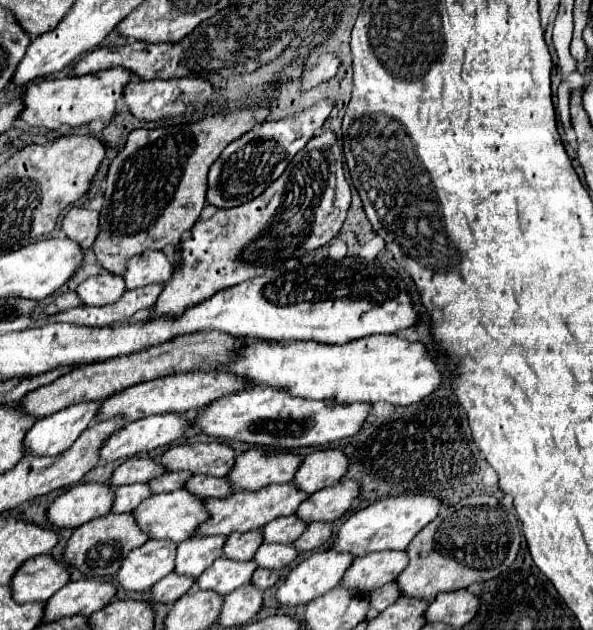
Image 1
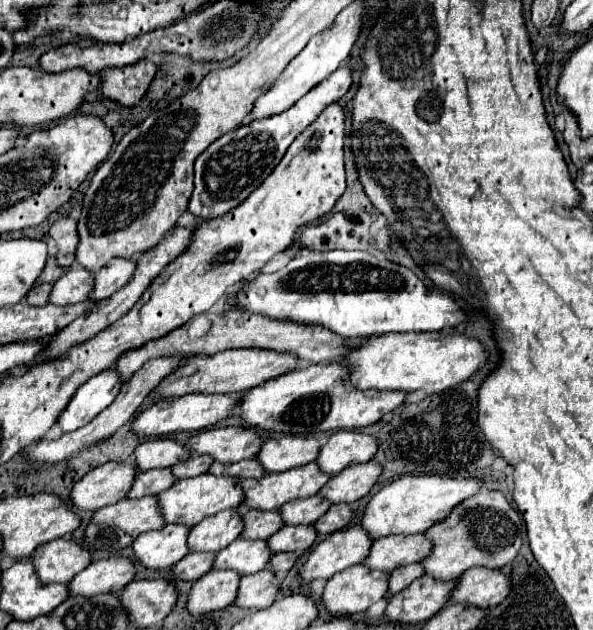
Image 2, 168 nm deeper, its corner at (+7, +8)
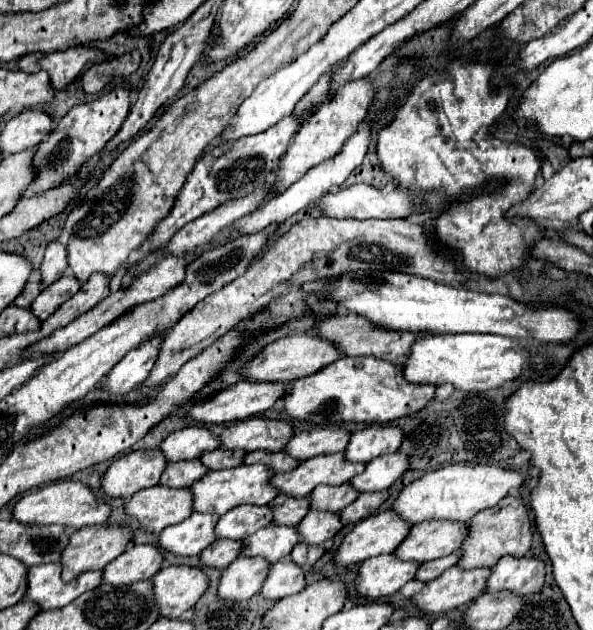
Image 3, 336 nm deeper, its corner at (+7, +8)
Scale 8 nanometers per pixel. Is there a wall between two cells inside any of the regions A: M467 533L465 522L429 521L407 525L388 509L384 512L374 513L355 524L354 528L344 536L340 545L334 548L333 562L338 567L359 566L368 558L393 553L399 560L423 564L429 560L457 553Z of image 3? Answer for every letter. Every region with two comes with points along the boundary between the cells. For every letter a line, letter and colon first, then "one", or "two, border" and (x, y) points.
A: two, border (412, 525), (403, 540), (393, 550), (393, 553)

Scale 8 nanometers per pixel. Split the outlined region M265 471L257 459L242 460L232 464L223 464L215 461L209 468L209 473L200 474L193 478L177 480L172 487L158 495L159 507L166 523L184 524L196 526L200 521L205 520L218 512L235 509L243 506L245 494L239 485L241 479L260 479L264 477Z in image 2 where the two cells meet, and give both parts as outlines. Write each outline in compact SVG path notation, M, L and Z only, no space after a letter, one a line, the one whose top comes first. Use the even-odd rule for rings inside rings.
M257 459L242 460L232 464L223 464L215 461L209 468L209 473L216 476L232 476L241 479L260 479L264 477L265 471Z
M212 473L200 474L193 478L177 480L172 487L158 495L159 507L166 523L184 524L196 526L200 521L205 520L218 512L235 509L243 506L245 494L239 485L239 479L232 476L216 476Z

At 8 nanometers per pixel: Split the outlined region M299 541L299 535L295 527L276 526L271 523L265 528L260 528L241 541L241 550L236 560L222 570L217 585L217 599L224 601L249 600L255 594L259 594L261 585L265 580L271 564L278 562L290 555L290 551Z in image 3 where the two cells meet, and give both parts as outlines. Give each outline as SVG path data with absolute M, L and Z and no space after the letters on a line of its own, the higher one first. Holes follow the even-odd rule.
M271 523L244 538L238 556L249 559L259 557L271 565L289 556L298 541L299 535L295 527L276 526Z
M237 557L222 570L217 585L217 599L224 601L249 600L259 594L270 568L265 560Z

